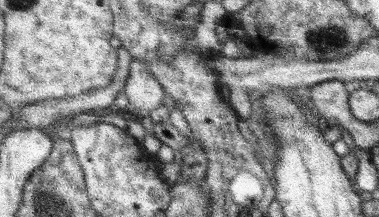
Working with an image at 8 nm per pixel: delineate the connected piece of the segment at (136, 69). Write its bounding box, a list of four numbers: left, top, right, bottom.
[123,59,164,112]

